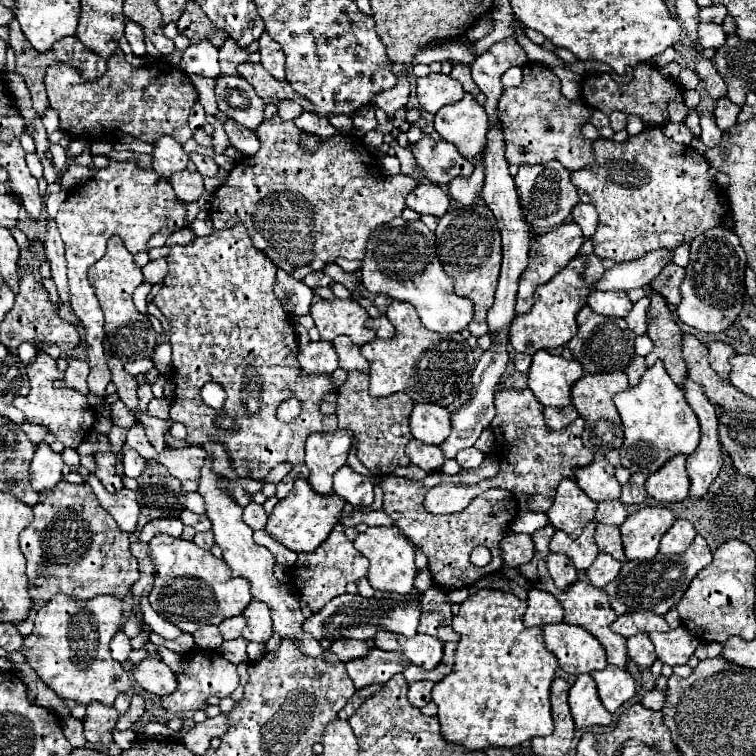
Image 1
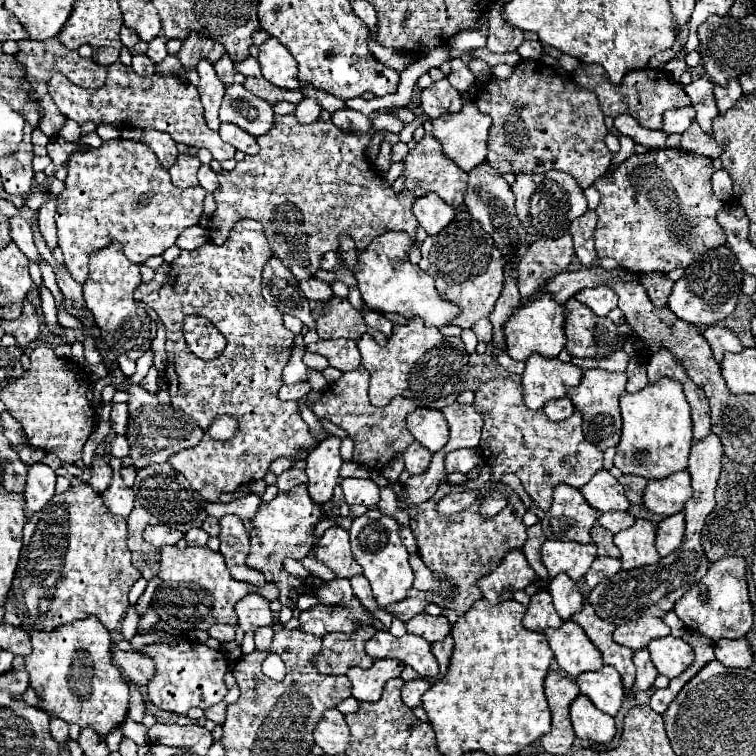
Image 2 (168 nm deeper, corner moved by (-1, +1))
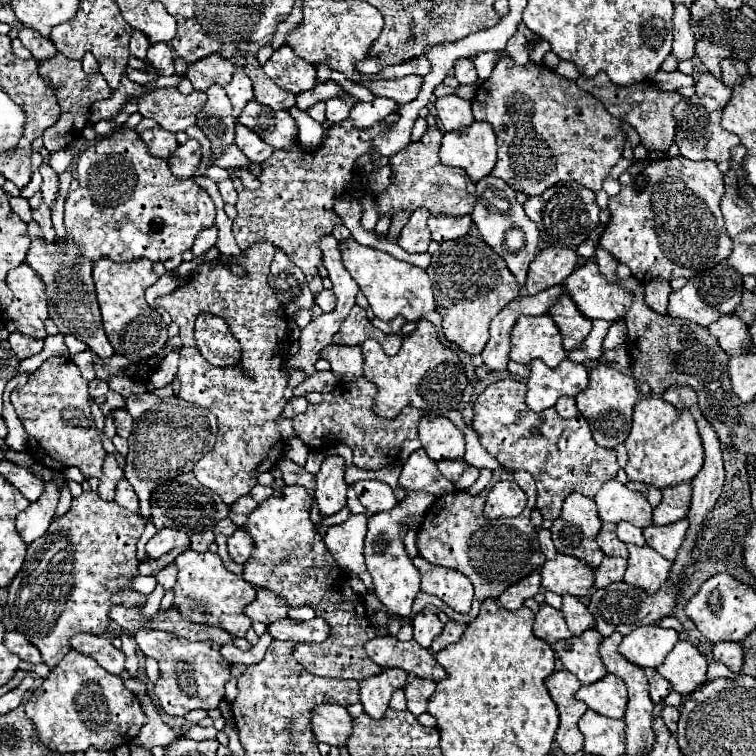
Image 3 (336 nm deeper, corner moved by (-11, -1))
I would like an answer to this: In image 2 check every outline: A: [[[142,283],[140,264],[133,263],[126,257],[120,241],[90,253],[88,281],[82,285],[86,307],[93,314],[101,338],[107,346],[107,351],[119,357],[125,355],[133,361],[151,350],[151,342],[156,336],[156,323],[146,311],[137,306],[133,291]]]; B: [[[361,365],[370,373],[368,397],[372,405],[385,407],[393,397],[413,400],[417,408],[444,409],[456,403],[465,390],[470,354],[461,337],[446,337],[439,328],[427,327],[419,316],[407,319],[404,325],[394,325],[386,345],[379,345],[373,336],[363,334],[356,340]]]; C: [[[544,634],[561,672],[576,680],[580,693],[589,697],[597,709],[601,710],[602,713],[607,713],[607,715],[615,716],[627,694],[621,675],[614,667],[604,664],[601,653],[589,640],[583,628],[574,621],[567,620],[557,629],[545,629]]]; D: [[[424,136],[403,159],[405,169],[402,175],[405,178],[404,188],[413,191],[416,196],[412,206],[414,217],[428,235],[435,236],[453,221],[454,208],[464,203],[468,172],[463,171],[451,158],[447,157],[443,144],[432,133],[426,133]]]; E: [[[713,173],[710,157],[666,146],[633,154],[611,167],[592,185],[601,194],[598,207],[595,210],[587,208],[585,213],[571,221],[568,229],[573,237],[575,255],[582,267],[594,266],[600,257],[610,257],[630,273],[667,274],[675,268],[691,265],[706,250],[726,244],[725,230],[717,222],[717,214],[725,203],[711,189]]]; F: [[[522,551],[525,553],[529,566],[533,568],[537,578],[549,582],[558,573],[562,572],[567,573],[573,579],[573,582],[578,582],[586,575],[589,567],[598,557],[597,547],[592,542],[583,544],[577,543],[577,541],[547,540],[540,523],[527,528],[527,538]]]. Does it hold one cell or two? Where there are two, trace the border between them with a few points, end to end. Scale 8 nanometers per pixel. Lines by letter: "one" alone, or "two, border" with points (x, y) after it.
A: one
B: one
C: two, border (603, 663), (596, 670), (581, 672), (574, 678)
D: two, border (416, 196), (427, 191), (433, 191), (453, 208)
E: two, border (595, 210), (598, 220), (593, 233), (593, 245), (598, 257)
F: two, border (546, 539), (540, 546), (540, 557), (551, 578)

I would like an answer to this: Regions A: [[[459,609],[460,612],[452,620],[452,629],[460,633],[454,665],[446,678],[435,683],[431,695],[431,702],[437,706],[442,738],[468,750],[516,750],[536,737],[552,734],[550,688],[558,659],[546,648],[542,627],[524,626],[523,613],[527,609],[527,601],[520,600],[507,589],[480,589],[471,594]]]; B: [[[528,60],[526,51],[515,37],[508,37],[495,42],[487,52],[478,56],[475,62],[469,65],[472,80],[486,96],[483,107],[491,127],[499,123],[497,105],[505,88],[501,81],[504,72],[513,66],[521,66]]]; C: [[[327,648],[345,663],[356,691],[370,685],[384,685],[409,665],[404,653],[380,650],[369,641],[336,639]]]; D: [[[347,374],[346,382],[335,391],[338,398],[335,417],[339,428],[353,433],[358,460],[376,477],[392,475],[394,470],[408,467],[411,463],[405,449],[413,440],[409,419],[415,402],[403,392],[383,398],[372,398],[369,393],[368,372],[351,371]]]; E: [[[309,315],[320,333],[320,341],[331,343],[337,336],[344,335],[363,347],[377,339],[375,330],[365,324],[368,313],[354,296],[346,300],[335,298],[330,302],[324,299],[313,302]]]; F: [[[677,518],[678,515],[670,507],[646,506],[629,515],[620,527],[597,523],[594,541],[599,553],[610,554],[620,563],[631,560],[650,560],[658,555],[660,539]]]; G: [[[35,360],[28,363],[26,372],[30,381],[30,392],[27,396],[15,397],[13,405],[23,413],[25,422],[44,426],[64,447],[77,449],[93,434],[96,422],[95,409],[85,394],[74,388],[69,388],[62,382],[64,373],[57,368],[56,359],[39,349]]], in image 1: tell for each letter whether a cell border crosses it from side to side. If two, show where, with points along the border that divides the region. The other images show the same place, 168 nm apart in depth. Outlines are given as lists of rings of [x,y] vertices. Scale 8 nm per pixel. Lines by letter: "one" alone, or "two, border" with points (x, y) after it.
A: one
B: one
C: two, border (372, 646), (364, 657), (349, 659), (345, 663)
D: one
E: one
F: two, border (619, 527), (621, 544), (625, 560)
G: one

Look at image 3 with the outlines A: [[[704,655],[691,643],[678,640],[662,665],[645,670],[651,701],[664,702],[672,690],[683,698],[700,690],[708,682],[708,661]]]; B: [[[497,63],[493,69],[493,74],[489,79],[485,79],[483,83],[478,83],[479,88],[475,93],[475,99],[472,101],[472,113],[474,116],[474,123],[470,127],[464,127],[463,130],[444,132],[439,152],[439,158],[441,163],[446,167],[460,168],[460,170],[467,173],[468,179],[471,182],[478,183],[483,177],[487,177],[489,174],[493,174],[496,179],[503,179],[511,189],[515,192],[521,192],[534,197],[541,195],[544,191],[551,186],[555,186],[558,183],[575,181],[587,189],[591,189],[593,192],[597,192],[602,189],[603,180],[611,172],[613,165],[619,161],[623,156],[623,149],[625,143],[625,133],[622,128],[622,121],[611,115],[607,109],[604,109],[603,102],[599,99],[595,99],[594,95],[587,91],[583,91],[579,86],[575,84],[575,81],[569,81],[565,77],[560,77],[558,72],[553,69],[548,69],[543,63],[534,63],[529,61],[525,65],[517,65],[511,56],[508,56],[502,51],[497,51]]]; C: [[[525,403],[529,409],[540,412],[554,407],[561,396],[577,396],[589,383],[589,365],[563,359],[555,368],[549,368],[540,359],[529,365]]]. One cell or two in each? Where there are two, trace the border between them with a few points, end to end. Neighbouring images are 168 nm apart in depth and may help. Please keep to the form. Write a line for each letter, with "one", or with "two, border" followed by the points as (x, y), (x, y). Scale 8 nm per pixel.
A: two, border (655, 670), (670, 684), (672, 689)
B: two, border (474, 121), (487, 122), (495, 136), (497, 158), (490, 171), (491, 173)
C: one

